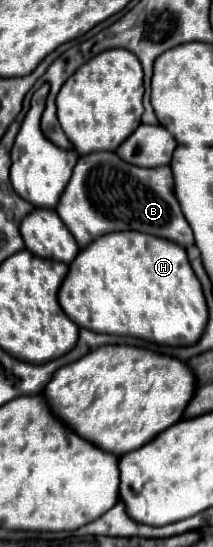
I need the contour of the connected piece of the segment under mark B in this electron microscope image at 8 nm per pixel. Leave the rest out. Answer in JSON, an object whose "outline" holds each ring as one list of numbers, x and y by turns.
{"outline":[[93,152,81,156,55,210,75,236,79,248,85,248,103,234,119,230,145,232,171,240,183,248,195,244,193,232,173,194,171,168,139,168,123,162,115,152]]}

